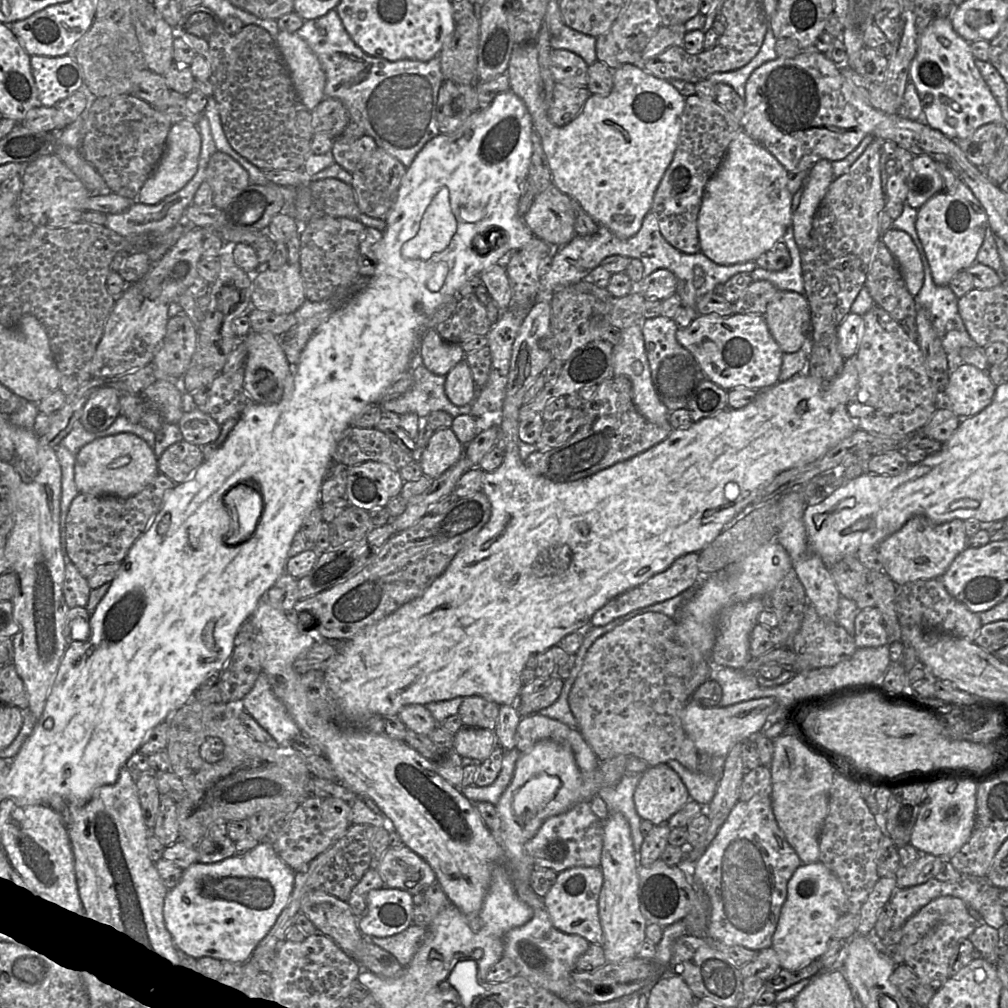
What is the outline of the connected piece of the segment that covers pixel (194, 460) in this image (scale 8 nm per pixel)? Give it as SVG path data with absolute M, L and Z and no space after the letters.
M182 440L171 445L159 458L159 473L177 485L190 478L203 461L200 447Z

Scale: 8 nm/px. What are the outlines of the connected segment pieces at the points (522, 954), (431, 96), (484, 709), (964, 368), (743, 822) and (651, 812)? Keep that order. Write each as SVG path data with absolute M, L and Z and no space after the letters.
M515 882L518 897L533 910L533 917L524 925L510 930L504 939L504 955L517 967L517 976L559 997L566 993L577 959L586 952L589 942L577 935L562 933L552 925L543 900L534 893L529 883Z
M336 9L325 15L306 20L296 31L317 56L326 76L325 97L339 99L347 108L350 121L363 128L365 135L370 136L377 146L398 159L408 168L418 152L432 138L439 135L437 122L437 101L440 87L444 82L441 71L440 55L428 61L400 59L390 61L365 53L346 31Z
M481 696L464 697L458 715L463 726L494 731L500 706Z
M960 364L950 374L944 405L959 418L974 416L993 400L996 385L986 372L971 364Z
M770 796L739 800L693 868L693 884L700 886L710 901L707 935L754 951L772 947L787 884L802 864L775 819Z
M666 763L648 767L633 796L640 818L650 821L654 826L667 823L689 799L685 784Z

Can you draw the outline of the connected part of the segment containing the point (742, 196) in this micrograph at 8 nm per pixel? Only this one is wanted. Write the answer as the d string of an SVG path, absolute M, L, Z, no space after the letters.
M739 130L728 146L715 174L705 185L697 219L700 252L719 265L755 261L782 238L792 223L792 196L787 189L789 172L761 144Z

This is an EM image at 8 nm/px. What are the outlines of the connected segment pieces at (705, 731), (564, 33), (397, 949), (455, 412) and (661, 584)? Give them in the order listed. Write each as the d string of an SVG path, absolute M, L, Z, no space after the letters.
M773 697L743 701L727 707L701 707L694 700L686 704L683 726L699 754L726 758L736 743L744 742L762 731L767 717L776 711L778 703Z
M564 23L560 33L550 37L550 46L552 49L565 49L577 54L588 66L597 61L596 38L578 32Z
M411 923L404 931L388 936L371 936L370 940L391 953L404 968L407 966L425 938L427 928Z
M420 360L410 371L414 378L413 386L400 397L384 402L383 409L398 415L414 413L420 419L438 410L449 413L453 418L471 414L471 404L456 406L447 398L444 390L446 376L433 374Z
M687 553L678 557L666 570L655 574L639 586L632 588L607 602L593 614L590 625L594 627L604 626L629 612L669 600L692 589L701 581L701 574L698 569L698 559L698 553Z

